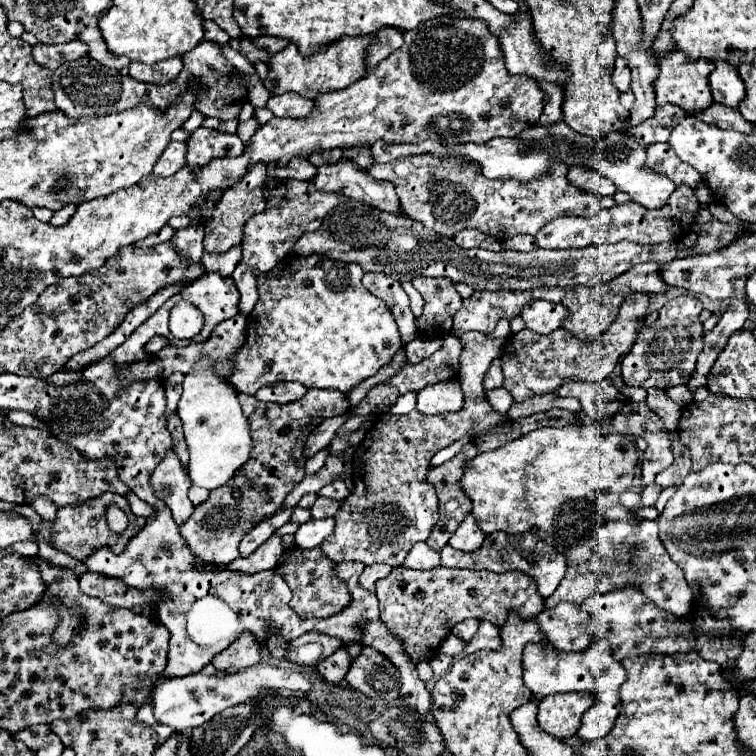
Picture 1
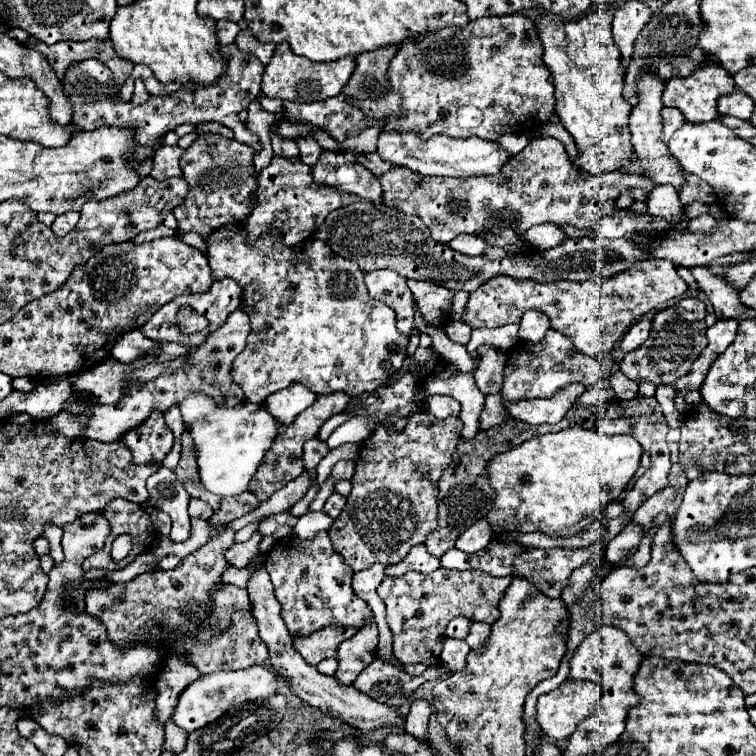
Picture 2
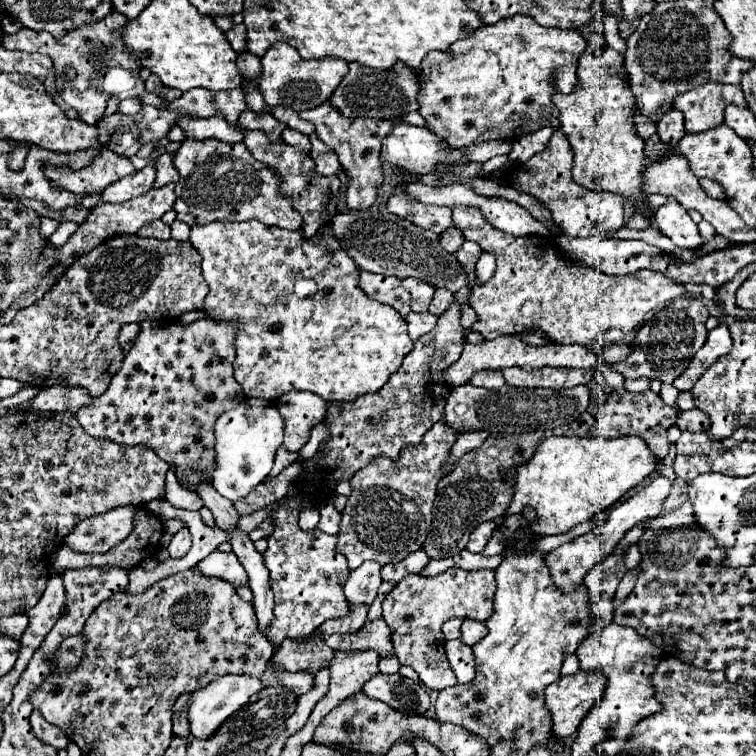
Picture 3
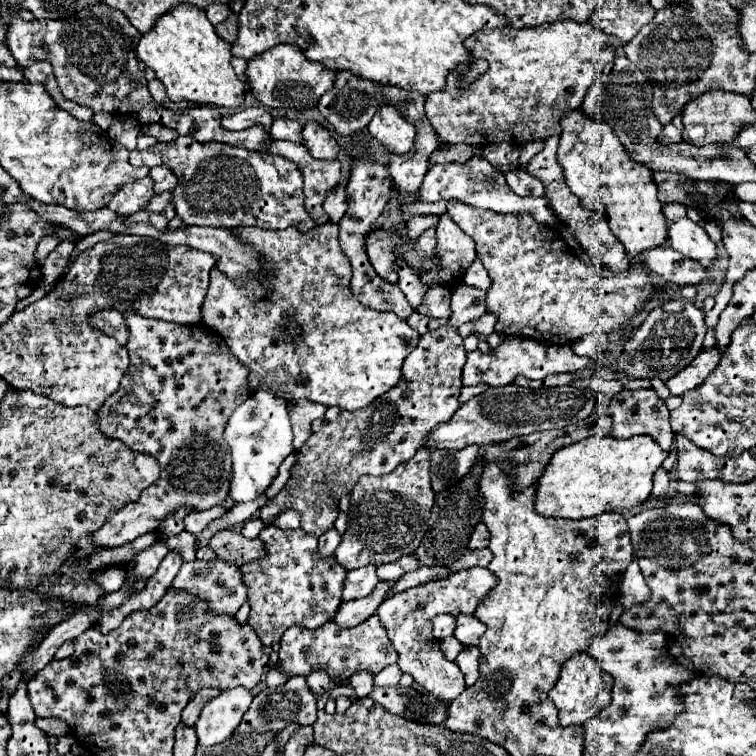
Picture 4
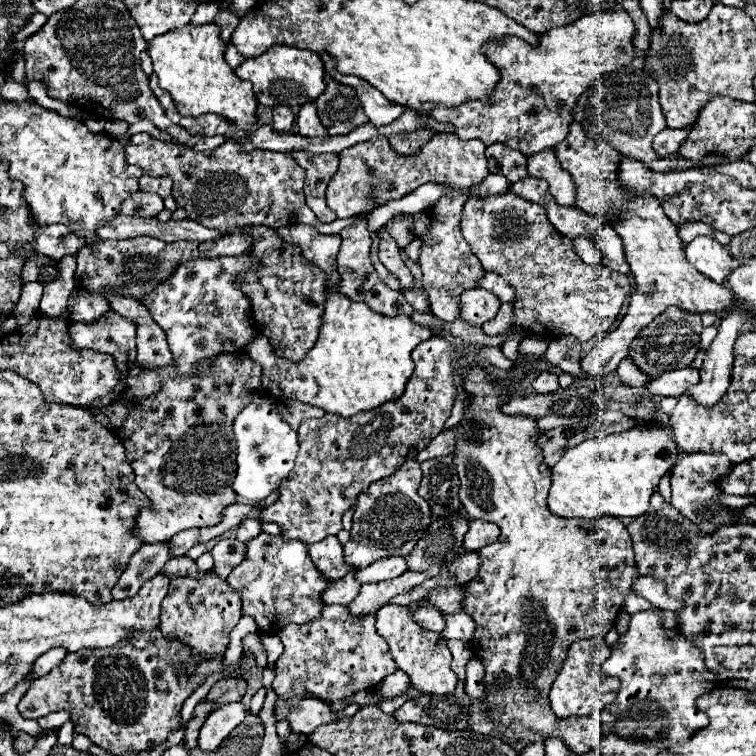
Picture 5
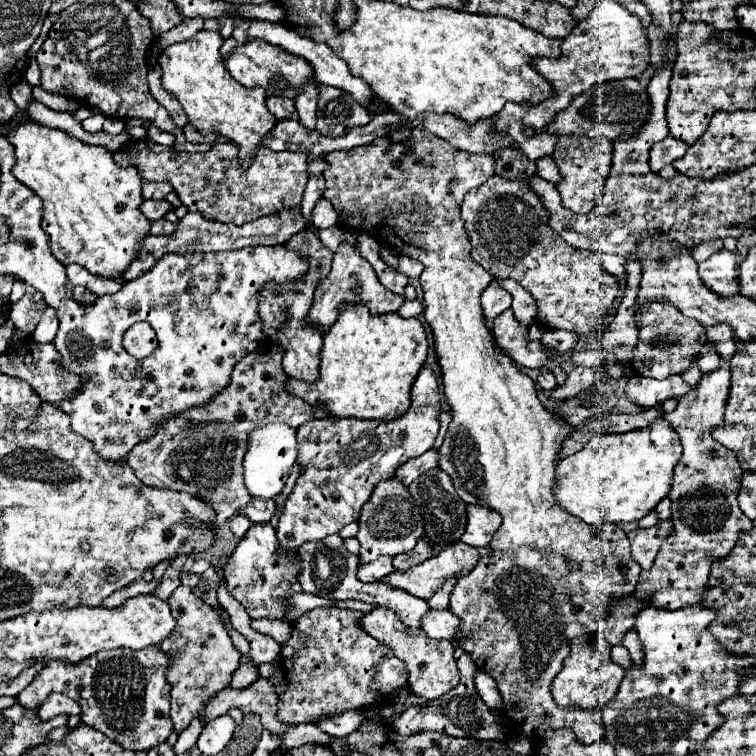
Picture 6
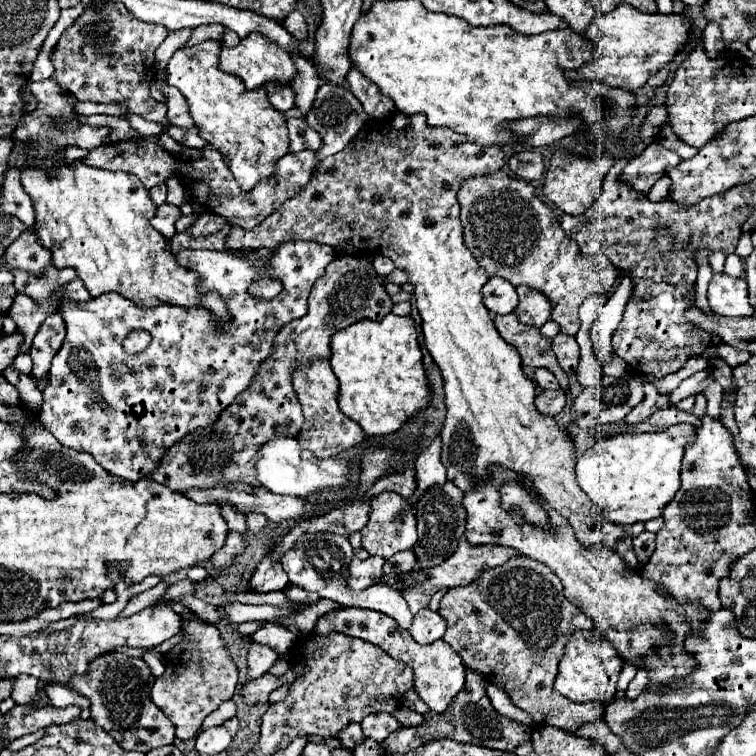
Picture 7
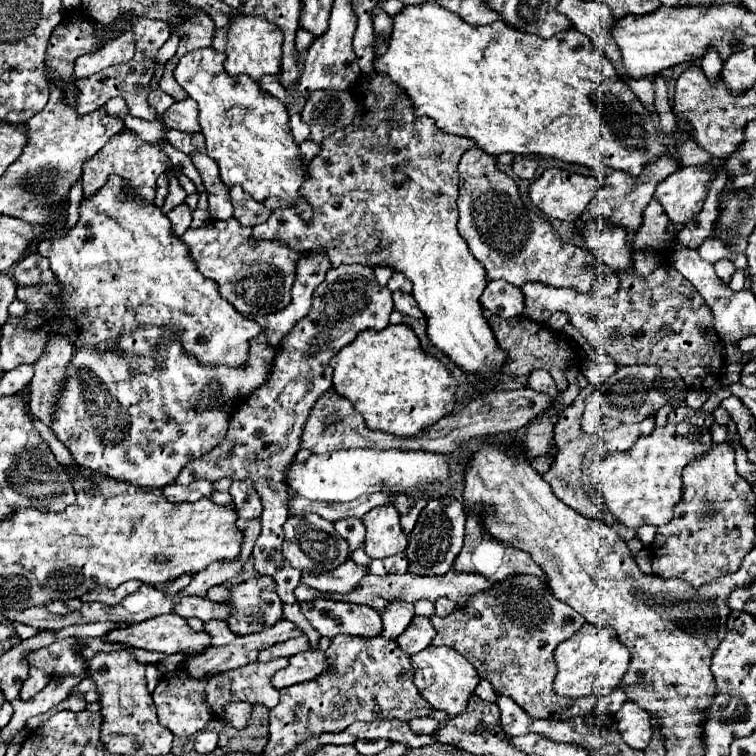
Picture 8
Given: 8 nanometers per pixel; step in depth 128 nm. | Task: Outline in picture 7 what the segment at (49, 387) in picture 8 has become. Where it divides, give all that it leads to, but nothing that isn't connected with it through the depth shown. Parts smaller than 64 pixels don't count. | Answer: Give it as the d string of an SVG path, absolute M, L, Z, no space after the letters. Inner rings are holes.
M48 314L42 322L38 334L32 340L30 356L34 362L32 376L46 376L50 368L50 360L56 354L56 348L60 348L60 342L64 340L64 320L60 320L60 314Z

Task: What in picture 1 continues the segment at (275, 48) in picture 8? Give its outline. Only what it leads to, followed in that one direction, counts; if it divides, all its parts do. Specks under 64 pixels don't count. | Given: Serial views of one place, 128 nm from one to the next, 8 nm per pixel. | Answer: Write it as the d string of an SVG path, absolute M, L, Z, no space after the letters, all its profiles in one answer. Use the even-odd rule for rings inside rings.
M376 34L370 36L360 36L360 38L350 38L342 36L334 44L310 54L302 56L298 52L296 44L288 44L282 52L272 54L272 64L268 78L264 80L264 86L270 94L284 94L284 92L296 92L302 98L316 98L316 94L326 92L326 90L342 90L348 88L350 84L358 82L360 78L366 76L366 56L370 44L376 40Z

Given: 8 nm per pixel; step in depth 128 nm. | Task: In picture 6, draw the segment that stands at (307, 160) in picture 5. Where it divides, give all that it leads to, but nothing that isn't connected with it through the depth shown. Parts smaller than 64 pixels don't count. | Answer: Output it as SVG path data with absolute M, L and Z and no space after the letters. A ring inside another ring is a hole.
M314 158L314 160L308 160L308 176L322 176L324 170L328 168L328 162L324 158ZM320 198L312 210L312 224L316 228L330 228L336 222L338 222L338 214L336 214L334 206L326 198Z

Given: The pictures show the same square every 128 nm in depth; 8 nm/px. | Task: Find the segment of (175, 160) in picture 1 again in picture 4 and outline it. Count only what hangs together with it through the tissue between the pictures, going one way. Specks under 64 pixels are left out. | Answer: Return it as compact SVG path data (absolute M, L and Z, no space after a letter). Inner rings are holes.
M160 164L160 166L150 168L150 174L148 176L154 180L154 192L156 194L160 194L164 190L174 190L176 184L178 184L174 172L166 164Z

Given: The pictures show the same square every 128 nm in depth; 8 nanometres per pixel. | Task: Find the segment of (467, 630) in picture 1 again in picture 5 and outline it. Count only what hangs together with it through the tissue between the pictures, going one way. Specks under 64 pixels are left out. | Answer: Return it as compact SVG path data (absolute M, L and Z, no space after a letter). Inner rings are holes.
M422 600L420 602L412 602L410 608L412 608L412 612L416 612L416 620L420 620L422 628L434 630L438 634L444 630L444 614L436 612L436 608L426 606Z

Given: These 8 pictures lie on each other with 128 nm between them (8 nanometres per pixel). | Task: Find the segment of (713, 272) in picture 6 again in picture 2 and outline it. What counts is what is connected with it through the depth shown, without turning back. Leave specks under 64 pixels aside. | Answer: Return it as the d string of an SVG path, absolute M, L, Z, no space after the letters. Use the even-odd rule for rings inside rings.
M660 184L654 190L650 190L646 208L652 216L656 214L656 216L664 216L666 220L674 220L678 230L686 230L686 226L688 226L682 204L678 200L678 192L670 184Z

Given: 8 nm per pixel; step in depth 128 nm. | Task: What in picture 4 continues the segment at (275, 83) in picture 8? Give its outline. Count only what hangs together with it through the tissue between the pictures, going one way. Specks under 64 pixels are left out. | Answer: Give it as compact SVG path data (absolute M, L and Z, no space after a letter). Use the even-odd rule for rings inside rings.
M276 118L272 128L270 128L270 136L276 140L290 140L296 144L302 144L302 126L296 120L288 120L288 118Z

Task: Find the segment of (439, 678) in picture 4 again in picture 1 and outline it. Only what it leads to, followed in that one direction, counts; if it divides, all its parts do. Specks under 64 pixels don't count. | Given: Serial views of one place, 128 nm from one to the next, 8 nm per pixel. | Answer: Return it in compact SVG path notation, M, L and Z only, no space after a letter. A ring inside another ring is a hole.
M398 566L398 568L394 568L394 572L390 572L390 576L376 582L376 596L380 602L380 620L386 624L388 632L392 636L402 640L404 652L410 656L412 662L434 658L442 640L450 634L454 624L458 624L466 618L488 620L496 626L502 626L512 610L522 620L530 620L536 616L536 612L544 610L544 600L538 596L534 580L522 572L494 574L488 570L480 570L480 572L476 572L476 570L448 570L444 566L438 566L434 570L412 570L406 566Z

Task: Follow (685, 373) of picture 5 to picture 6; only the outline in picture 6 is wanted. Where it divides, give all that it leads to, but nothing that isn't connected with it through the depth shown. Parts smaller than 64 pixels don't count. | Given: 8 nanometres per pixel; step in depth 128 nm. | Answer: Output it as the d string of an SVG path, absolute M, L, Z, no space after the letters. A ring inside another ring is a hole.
M634 374L628 384L626 384L626 394L628 398L642 406L642 408L652 408L656 404L666 402L668 398L676 398L682 396L684 392L688 392L688 384L682 380L680 374L672 374L664 380L654 380L654 378L638 378L638 374Z

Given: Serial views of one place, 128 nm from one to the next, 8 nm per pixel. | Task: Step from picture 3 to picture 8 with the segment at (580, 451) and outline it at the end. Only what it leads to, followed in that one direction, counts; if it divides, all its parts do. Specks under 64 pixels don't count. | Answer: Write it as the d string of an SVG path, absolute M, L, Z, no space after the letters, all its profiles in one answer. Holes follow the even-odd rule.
M688 422L668 424L654 428L652 434L640 436L630 450L606 452L602 458L594 458L588 464L588 480L602 494L612 516L636 530L642 524L666 524L672 518L672 506L682 496L682 470L700 452L708 450L712 436L708 428L700 428Z

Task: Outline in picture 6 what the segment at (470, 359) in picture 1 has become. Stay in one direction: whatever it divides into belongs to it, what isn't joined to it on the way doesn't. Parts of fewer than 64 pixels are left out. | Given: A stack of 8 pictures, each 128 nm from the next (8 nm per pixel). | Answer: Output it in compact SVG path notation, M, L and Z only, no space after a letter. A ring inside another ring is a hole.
M388 478L388 480L380 480L380 484L376 484L370 500L364 504L360 518L358 518L360 530L358 530L358 542L360 542L360 562L372 562L382 554L402 554L402 552L410 552L414 548L414 544L418 542L418 538L424 534L424 518L420 514L420 508L416 506L416 502L412 500L412 494L408 492L408 488L404 486L402 480Z

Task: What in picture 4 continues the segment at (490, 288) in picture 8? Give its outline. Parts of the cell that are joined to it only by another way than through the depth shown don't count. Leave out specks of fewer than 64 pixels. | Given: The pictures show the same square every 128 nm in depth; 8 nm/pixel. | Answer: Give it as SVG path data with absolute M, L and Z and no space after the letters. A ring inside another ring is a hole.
M458 284L452 290L452 316L448 324L420 336L418 346L406 358L402 380L372 404L348 412L332 406L324 418L312 422L312 436L298 452L298 464L292 468L290 480L284 486L288 500L272 500L260 510L264 524L270 524L284 508L294 508L302 514L302 530L320 536L338 516L338 500L352 492L354 484L364 474L386 474L398 464L410 460L420 446L428 442L430 430L446 422L460 406L460 372L466 360L458 326L472 322L486 312L484 290Z

